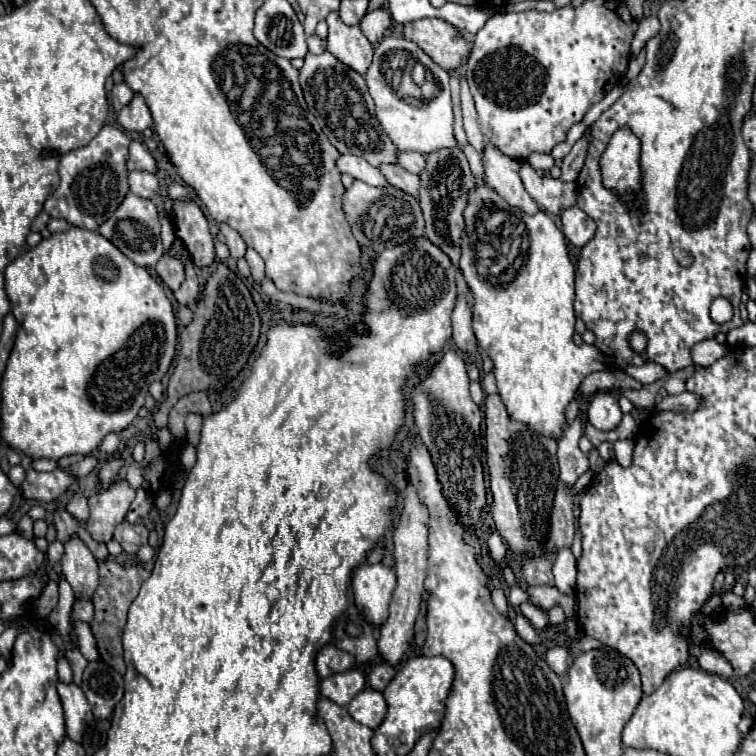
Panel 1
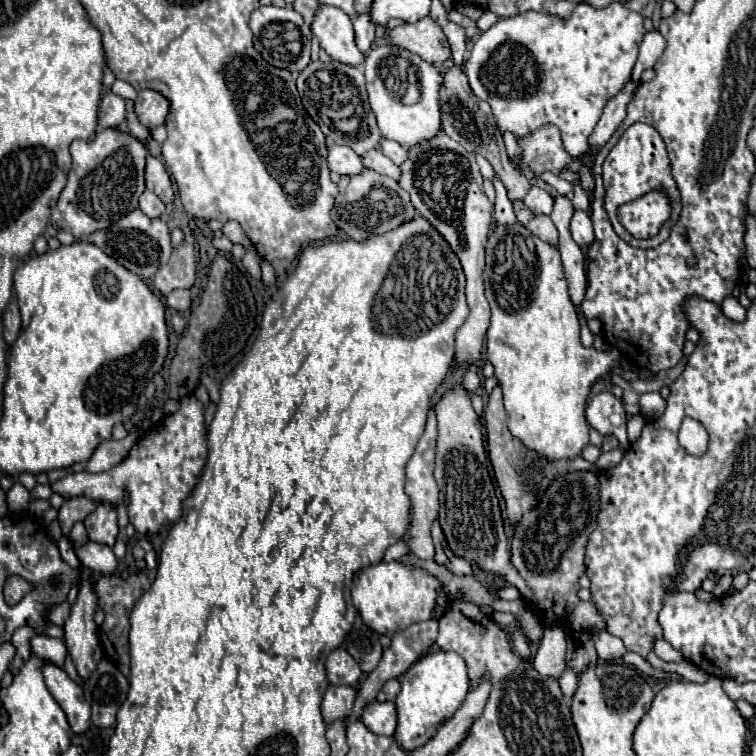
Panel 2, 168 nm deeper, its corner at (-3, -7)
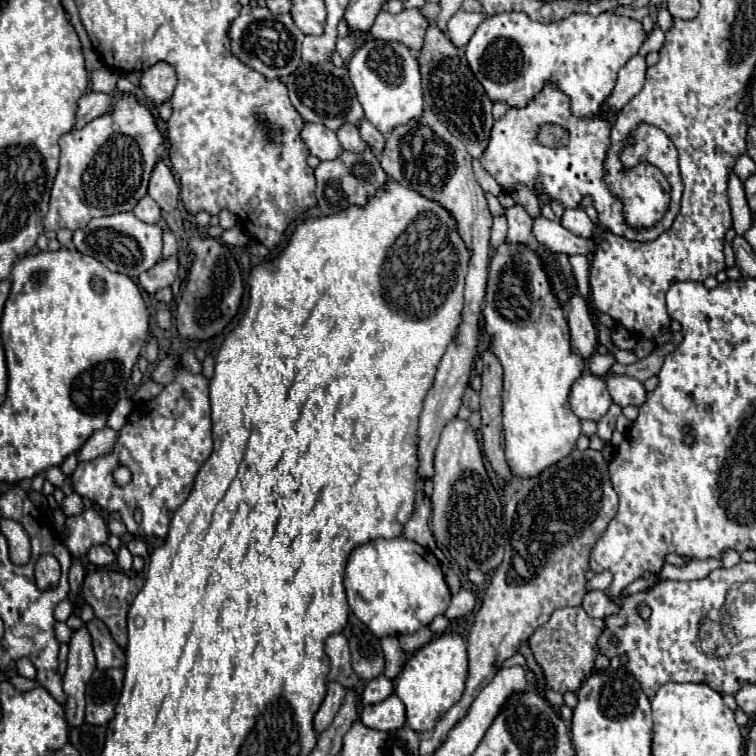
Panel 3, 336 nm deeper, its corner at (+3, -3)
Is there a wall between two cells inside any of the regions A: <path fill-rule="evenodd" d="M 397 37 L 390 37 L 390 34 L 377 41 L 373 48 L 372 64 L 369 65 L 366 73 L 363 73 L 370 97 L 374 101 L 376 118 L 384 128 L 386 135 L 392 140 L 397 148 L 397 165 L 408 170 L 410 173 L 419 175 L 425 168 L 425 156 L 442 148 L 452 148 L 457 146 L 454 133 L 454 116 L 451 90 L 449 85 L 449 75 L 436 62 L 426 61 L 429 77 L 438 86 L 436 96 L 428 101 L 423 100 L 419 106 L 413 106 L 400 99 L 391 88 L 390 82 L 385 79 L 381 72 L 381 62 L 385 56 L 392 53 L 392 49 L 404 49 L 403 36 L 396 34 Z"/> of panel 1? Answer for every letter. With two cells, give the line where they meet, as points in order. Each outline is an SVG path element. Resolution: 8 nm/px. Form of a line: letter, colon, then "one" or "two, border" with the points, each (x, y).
A: two, border (397, 150), (415, 150), (424, 156)

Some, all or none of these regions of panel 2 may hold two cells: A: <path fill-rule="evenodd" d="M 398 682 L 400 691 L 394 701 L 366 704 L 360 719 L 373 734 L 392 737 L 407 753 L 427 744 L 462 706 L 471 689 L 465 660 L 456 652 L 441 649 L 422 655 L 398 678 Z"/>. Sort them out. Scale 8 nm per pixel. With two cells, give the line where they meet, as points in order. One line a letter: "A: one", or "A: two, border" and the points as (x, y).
A: two, border (394, 701), (396, 727), (392, 736)

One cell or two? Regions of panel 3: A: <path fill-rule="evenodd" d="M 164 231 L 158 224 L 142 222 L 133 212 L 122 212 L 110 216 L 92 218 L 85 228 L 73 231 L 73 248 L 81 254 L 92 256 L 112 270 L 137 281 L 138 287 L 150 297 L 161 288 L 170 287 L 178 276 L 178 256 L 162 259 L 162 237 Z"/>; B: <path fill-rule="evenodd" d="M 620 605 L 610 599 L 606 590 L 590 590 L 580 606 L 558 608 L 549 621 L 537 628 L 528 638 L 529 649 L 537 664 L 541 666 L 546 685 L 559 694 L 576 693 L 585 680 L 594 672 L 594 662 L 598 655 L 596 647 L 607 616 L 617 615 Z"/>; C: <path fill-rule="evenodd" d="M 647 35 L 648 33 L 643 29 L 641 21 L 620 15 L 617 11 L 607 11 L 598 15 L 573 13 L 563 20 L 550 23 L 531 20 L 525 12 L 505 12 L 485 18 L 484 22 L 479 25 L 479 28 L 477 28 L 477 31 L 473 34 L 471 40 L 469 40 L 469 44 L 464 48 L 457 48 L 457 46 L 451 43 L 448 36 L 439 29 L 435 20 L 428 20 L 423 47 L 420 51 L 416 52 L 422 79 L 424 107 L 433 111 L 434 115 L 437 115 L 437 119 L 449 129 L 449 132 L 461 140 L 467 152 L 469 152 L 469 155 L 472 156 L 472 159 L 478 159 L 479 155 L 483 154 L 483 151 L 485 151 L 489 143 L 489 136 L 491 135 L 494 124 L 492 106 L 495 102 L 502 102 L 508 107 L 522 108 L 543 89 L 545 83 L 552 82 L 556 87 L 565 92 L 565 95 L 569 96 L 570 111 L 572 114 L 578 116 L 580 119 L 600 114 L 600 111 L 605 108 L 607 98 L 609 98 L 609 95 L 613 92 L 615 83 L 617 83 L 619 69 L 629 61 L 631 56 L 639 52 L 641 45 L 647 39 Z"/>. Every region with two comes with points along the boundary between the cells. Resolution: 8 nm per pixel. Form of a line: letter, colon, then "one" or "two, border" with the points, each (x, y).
A: two, border (161, 258), (157, 263), (143, 271), (137, 277), (137, 280)
B: two, border (580, 606), (593, 617), (602, 619)
C: two, border (463, 48), (465, 59), (472, 74), (484, 89), (485, 94), (494, 102)

